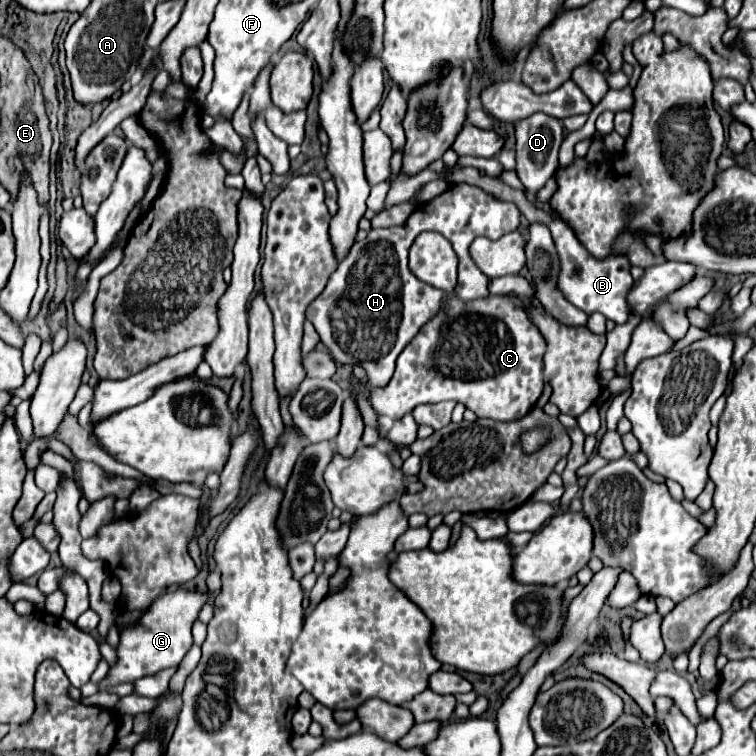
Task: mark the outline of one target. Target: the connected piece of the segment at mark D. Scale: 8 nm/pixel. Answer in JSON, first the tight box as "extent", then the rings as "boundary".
{"extent":[516,113,564,193],"boundary":[[[534,113],[516,123],[516,173],[526,193],[538,193],[558,169],[558,149],[564,139],[564,127],[558,119],[544,113]]]}

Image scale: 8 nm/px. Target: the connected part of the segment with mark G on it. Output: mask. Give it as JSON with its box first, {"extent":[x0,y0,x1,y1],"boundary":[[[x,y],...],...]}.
{"extent":[98,589,204,691],"boundary":[[[176,589],[174,593],[164,593],[162,597],[158,597],[154,605],[150,605],[150,609],[138,619],[138,623],[126,627],[120,633],[120,643],[116,647],[116,663],[98,683],[98,691],[106,691],[108,687],[120,683],[134,683],[144,675],[154,675],[166,667],[176,667],[192,647],[190,627],[198,619],[198,611],[204,603],[204,593],[186,589]]]}

